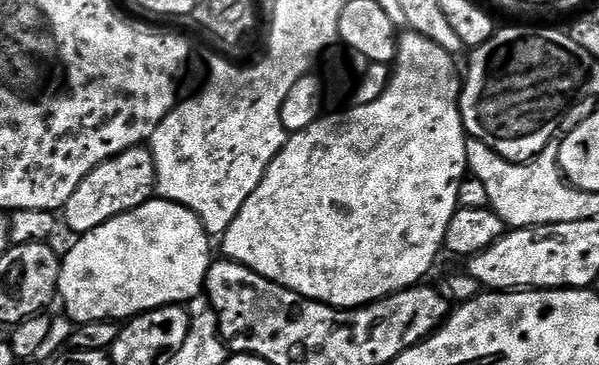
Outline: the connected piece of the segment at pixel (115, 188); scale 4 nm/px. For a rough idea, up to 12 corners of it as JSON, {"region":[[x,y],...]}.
{"region":[[151,148],[94,167],[64,204],[83,235],[153,200]]}

